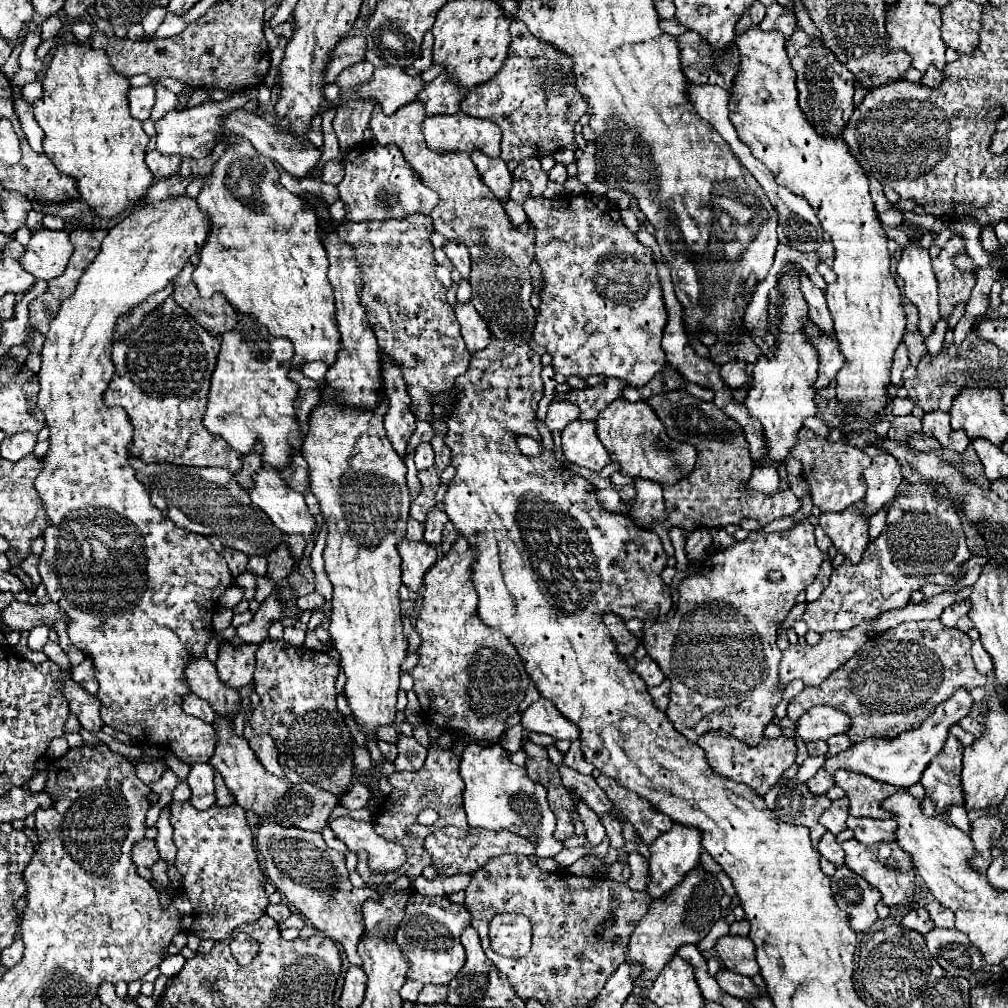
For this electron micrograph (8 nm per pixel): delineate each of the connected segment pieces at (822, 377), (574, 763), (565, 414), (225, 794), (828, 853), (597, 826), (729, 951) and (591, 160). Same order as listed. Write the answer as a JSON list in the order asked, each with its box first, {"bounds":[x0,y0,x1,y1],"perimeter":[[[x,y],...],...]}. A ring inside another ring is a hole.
[{"bounds":[810,335,842,391],"perimeter":[[[818,335],[814,339],[810,339],[818,353],[820,353],[820,367],[818,367],[818,379],[814,383],[814,391],[820,391],[824,387],[830,385],[830,381],[836,377],[838,369],[842,367],[842,355],[840,355],[840,349],[836,345],[836,339],[830,339],[830,337],[824,337],[824,335]]]},{"bounds":[564,739,594,775],"perimeter":[[[578,739],[572,741],[572,747],[568,749],[564,761],[566,761],[566,765],[568,765],[570,769],[576,769],[576,771],[580,771],[580,773],[584,773],[584,775],[590,775],[590,773],[594,771],[594,765],[588,765],[588,761],[584,759],[584,753],[582,753],[582,749],[580,749],[580,741],[578,741]]]},{"bounds":[546,401,580,433],"perimeter":[[[552,401],[550,407],[548,407],[548,415],[546,415],[546,425],[548,429],[554,433],[554,431],[562,431],[568,421],[574,421],[578,419],[580,411],[578,411],[578,405],[570,403],[570,401]]]},{"bounds":[214,771,234,805],"perimeter":[[[216,771],[216,775],[214,775],[214,783],[216,783],[216,803],[218,803],[218,805],[232,805],[232,803],[234,803],[234,795],[232,795],[230,789],[224,785],[224,779],[220,777],[218,771]]]},{"bounds":[818,831,844,867],"perimeter":[[[830,831],[824,833],[824,837],[818,843],[818,851],[820,851],[822,857],[830,859],[832,863],[836,863],[836,867],[844,865],[844,851],[842,851],[840,843],[836,843],[836,835],[834,833],[830,833]]]},{"bounds":[578,803,606,845],"perimeter":[[[584,803],[578,805],[578,815],[580,815],[582,825],[584,825],[584,829],[586,829],[586,839],[588,839],[588,843],[592,843],[592,845],[602,843],[602,841],[606,839],[606,831],[604,831],[604,825],[600,823],[598,815],[596,815],[588,805],[584,805]]]},{"bounds":[716,935,760,977],"perimeter":[[[726,935],[718,939],[716,955],[722,959],[724,967],[734,973],[754,977],[760,971],[756,963],[756,949],[748,937]]]},{"bounds":[576,143,596,185],"perimeter":[[[588,143],[582,157],[578,157],[576,161],[578,165],[578,181],[588,185],[596,179],[596,143]]]}]

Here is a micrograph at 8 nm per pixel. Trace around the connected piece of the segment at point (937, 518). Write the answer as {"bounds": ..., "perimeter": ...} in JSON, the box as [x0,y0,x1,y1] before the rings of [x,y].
{"bounds":[802,483,970,635],"perimeter":[[[934,483],[910,485],[910,489],[890,505],[886,529],[870,543],[862,561],[852,563],[844,559],[842,565],[832,571],[822,595],[808,603],[802,619],[812,631],[822,635],[828,629],[856,627],[856,605],[906,607],[910,595],[926,583],[954,585],[950,573],[970,557],[970,549],[966,547],[962,519],[952,507],[952,501],[948,497],[936,497]]]}

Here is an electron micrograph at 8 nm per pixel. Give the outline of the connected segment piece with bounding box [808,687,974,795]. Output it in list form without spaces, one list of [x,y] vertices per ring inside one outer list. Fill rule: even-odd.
[[[966,687],[956,689],[950,699],[936,705],[934,715],[928,717],[918,729],[912,729],[908,733],[900,733],[894,739],[870,737],[870,739],[864,739],[862,743],[852,745],[844,753],[828,757],[826,763],[822,765],[822,769],[808,781],[810,791],[816,793],[816,795],[824,795],[828,789],[832,789],[836,769],[856,771],[856,773],[862,773],[866,777],[872,777],[872,779],[878,779],[878,781],[884,781],[884,783],[890,783],[890,785],[898,785],[898,787],[910,787],[912,783],[918,783],[920,777],[922,777],[922,771],[928,767],[932,757],[942,749],[950,727],[956,725],[966,715],[970,715],[972,705],[974,705],[974,699],[972,699],[970,691]]]

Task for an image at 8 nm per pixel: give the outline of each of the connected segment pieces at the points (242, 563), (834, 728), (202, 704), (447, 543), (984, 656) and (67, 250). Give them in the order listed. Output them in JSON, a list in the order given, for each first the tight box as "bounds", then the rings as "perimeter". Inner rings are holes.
[{"bounds":[222,547,248,575],"perimeter":[[[224,547],[224,549],[222,549],[222,557],[226,559],[226,563],[228,563],[232,575],[242,573],[242,571],[246,569],[246,565],[248,565],[248,557],[246,557],[244,553],[232,549],[232,547]]]},{"bounds":[794,707,850,743],"perimeter":[[[812,707],[796,721],[794,731],[798,739],[802,739],[804,743],[810,743],[818,739],[828,739],[838,733],[846,733],[848,725],[850,725],[848,715],[840,713],[838,709]]]},{"bounds":[182,693,214,723],"perimeter":[[[188,693],[184,695],[184,701],[182,701],[182,709],[186,715],[192,715],[192,717],[198,717],[206,723],[212,723],[214,721],[214,711],[210,709],[208,701],[196,697],[194,693]]]},{"bounds":[442,521,458,553],"perimeter":[[[448,521],[448,523],[444,525],[444,531],[442,531],[442,551],[448,553],[448,551],[452,549],[452,545],[456,543],[456,539],[458,539],[458,531],[456,531],[454,525]]]},{"bounds":[972,641,994,675],"perimeter":[[[974,641],[972,645],[972,657],[974,657],[974,663],[976,663],[976,669],[982,673],[982,675],[990,675],[994,671],[994,663],[988,655],[986,649],[982,649],[982,641]]]},{"bounds":[18,227,72,281],"perimeter":[[[42,227],[32,233],[32,239],[18,261],[36,279],[50,281],[66,269],[72,249],[68,231],[52,231]]]}]

